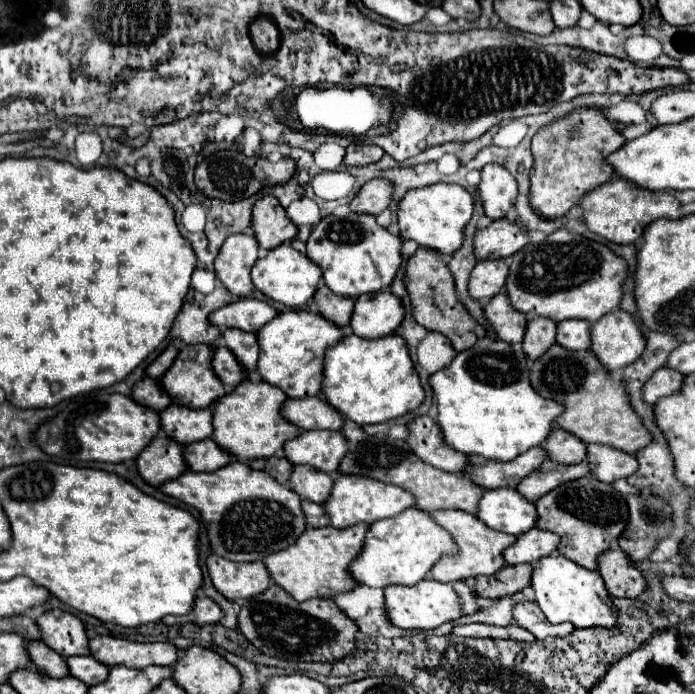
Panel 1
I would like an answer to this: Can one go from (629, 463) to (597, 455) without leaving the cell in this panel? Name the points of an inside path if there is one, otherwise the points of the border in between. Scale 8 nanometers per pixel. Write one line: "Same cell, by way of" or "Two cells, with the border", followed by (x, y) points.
Same cell, by way of (614, 455)

